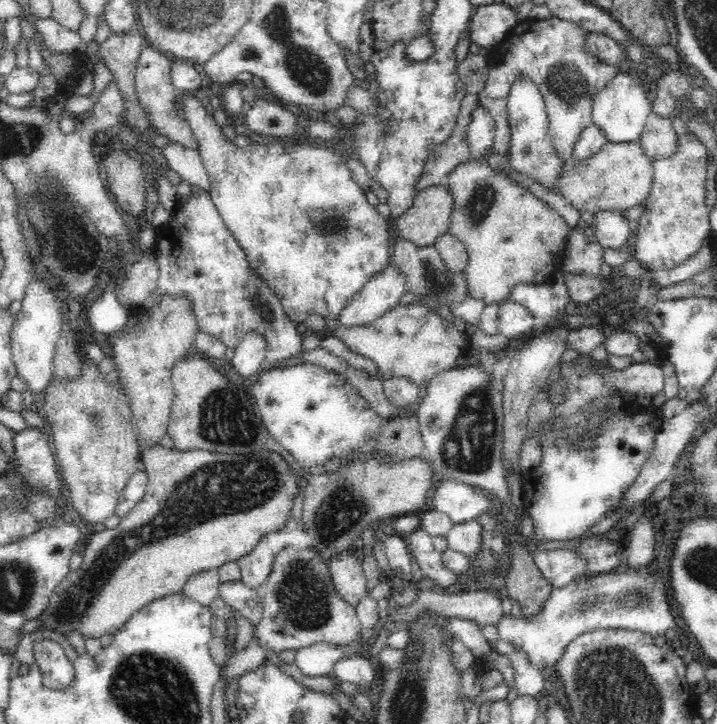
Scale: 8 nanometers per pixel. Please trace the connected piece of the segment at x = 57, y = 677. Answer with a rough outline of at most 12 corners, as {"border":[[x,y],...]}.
{"border":[[54,642],[34,648],[42,684],[68,689],[75,670]]}

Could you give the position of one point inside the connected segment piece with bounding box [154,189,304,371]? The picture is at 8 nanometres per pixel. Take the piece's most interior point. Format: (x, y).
(198, 257)

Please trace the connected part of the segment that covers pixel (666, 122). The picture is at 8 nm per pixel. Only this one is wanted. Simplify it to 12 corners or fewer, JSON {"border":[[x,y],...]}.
{"border":[[650,113],[638,141],[648,157],[673,153],[670,118]]}

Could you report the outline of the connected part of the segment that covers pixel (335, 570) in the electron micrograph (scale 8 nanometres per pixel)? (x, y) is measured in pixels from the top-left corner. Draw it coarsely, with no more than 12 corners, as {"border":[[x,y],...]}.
{"border":[[348,551],[328,565],[337,593],[356,609],[368,590],[362,565]]}

